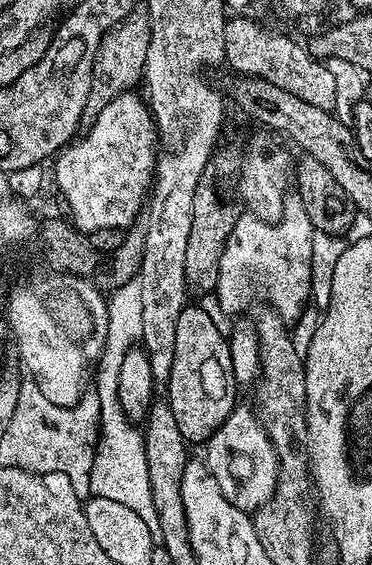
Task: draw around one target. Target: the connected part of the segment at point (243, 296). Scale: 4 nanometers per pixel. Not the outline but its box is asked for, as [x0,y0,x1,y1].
[214,198,314,327]

